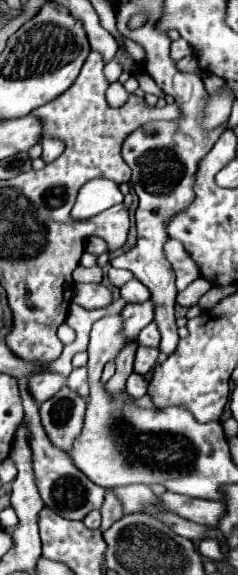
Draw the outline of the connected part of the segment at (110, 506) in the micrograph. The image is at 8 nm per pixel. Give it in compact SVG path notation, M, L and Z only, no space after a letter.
M107 491L105 495L105 503L101 507L101 515L103 515L103 521L101 521L101 531L109 529L115 521L119 521L123 517L123 511L121 511L121 503L115 499L115 495L111 491Z

